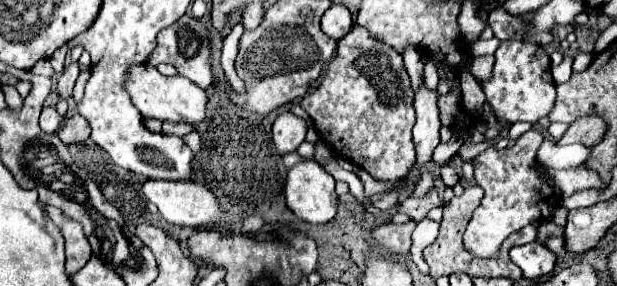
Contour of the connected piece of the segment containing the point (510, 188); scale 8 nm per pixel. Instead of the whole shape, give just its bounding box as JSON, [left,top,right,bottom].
[463,127,561,259]

